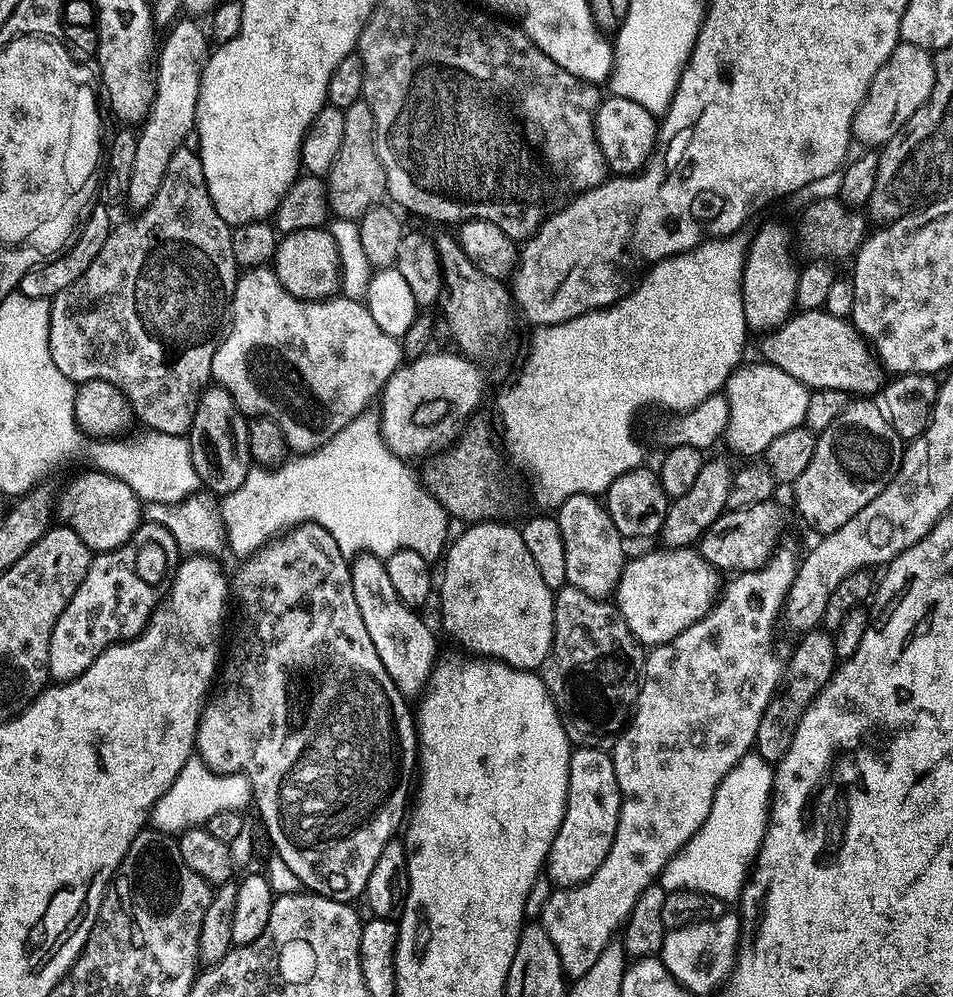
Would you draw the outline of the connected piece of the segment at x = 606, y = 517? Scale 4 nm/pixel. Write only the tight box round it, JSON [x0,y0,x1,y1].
[555,494,626,598]

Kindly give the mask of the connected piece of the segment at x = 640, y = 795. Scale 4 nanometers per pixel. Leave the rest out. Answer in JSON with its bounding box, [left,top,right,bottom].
[538,560,797,981]

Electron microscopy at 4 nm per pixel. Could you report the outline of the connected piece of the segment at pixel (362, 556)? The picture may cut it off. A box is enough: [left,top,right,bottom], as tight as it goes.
[350,550,436,698]

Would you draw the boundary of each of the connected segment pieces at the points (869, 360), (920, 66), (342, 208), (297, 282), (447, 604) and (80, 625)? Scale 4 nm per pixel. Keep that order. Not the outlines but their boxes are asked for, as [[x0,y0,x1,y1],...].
[[763,310,886,394],[852,43,935,146],[326,98,386,221],[272,228,340,300],[439,522,554,670],[48,523,182,681]]

